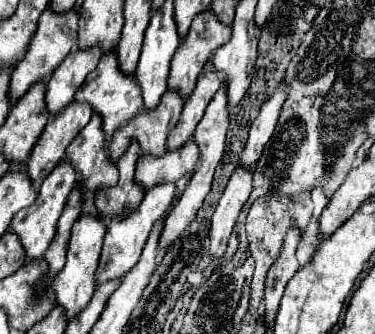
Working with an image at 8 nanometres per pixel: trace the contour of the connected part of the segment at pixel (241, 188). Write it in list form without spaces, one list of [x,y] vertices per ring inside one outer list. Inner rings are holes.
[[[236,167],[236,171],[232,173],[224,195],[220,197],[220,203],[216,207],[216,213],[212,215],[212,223],[210,223],[210,235],[208,235],[208,251],[210,251],[210,259],[222,259],[228,247],[228,237],[232,233],[232,227],[248,199],[252,191],[252,171]]]

